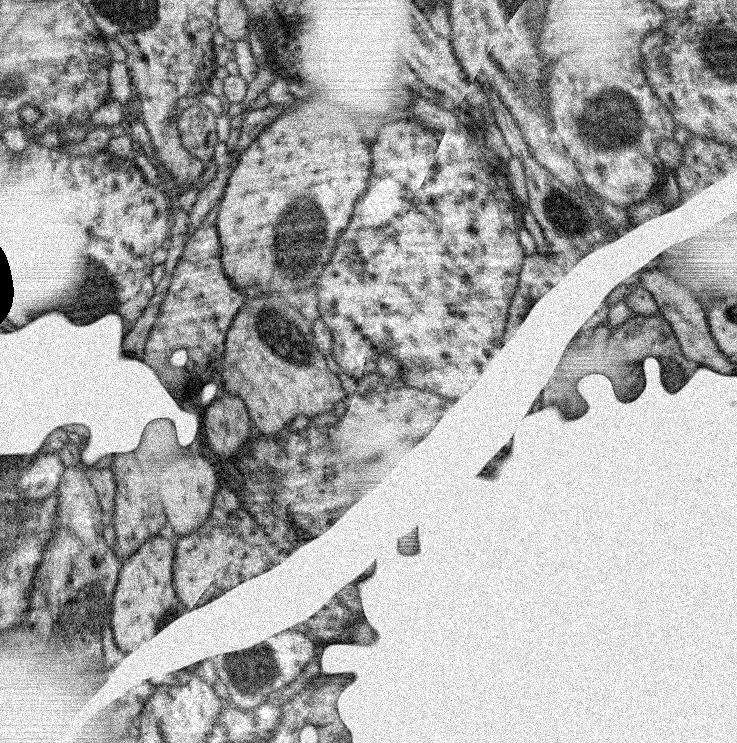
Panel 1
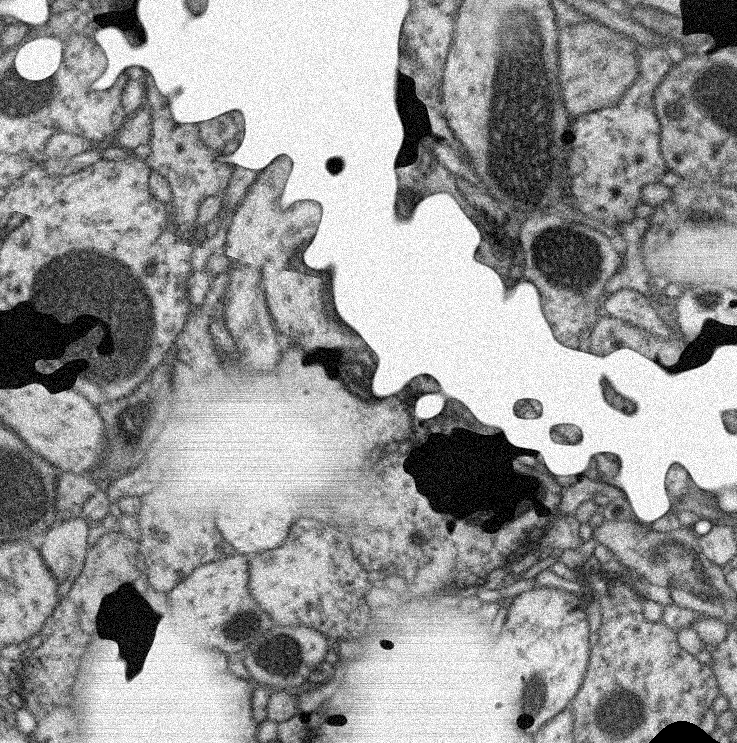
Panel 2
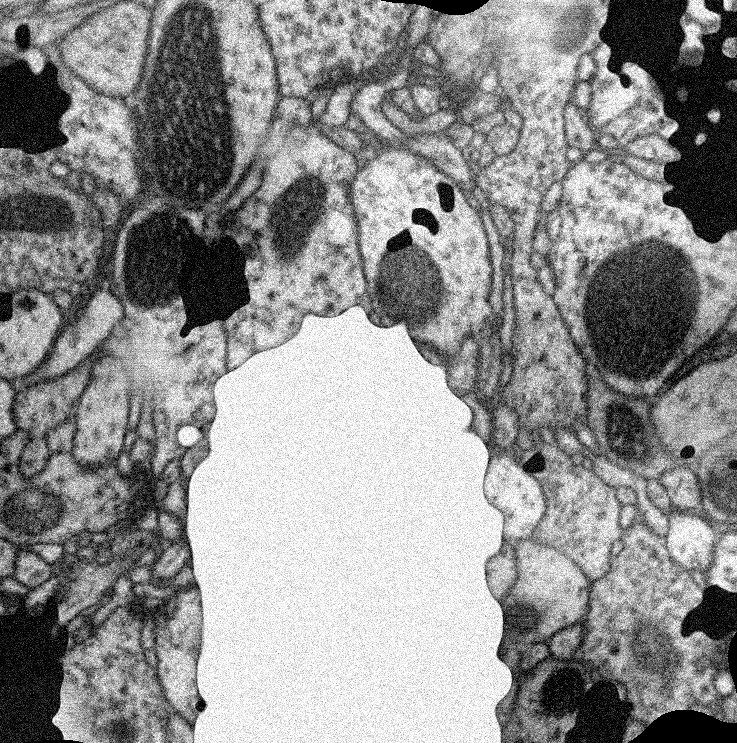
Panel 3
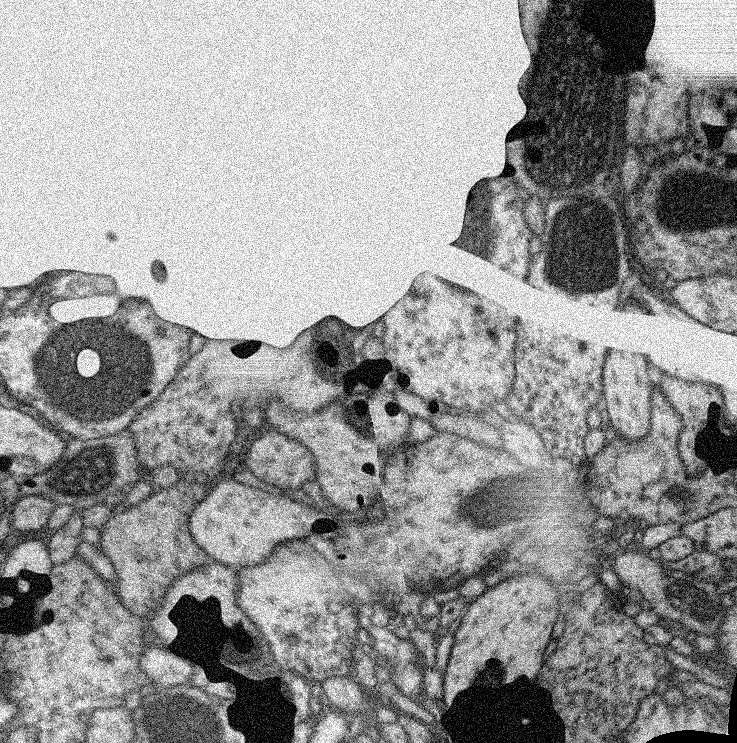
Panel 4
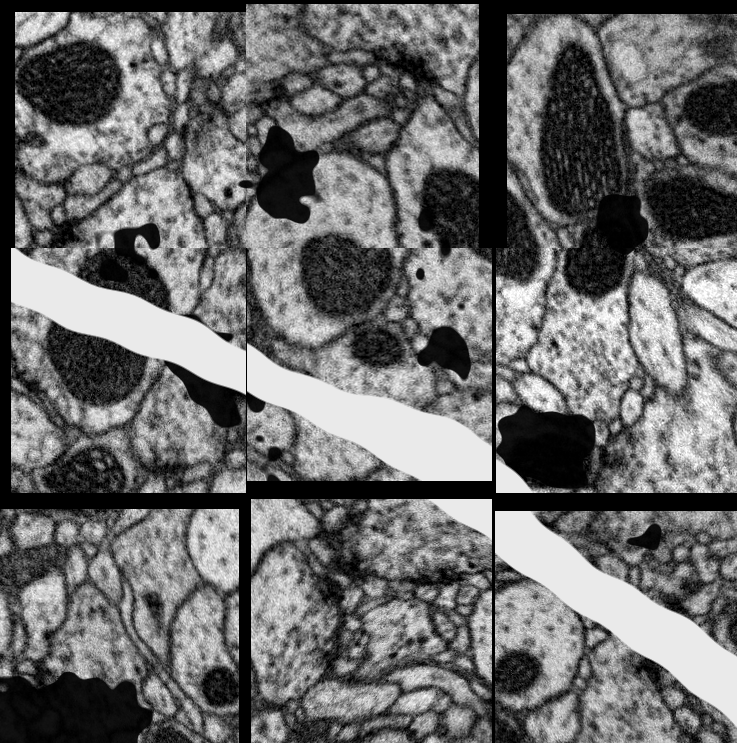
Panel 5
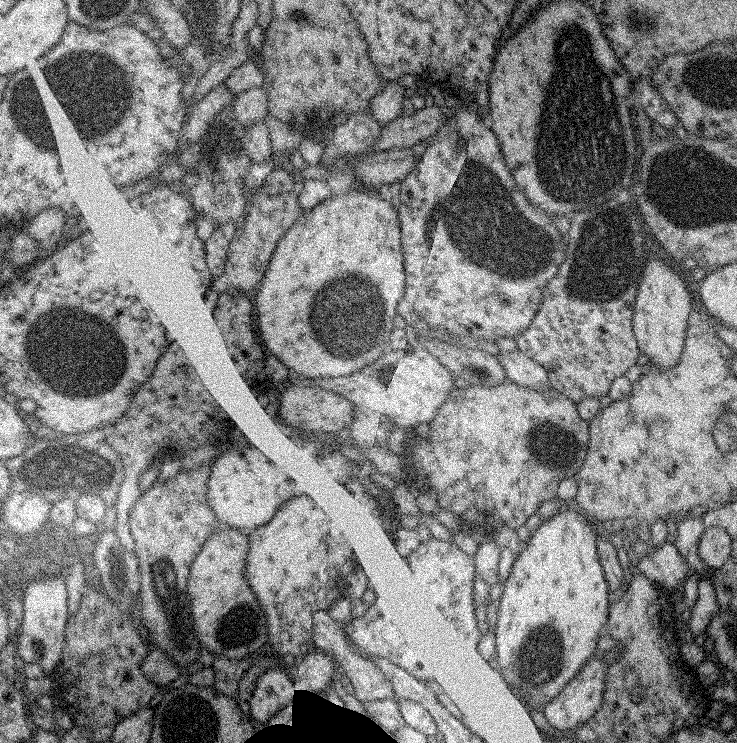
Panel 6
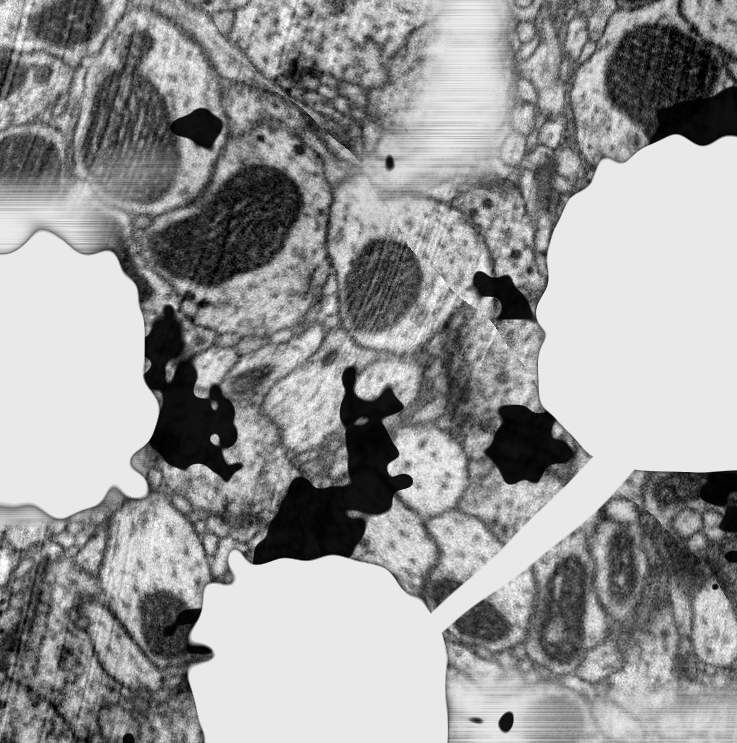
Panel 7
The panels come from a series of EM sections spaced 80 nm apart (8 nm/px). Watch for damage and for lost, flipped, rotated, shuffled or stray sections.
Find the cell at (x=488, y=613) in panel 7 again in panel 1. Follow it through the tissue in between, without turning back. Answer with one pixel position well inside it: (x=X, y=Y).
(x=145, y=610)

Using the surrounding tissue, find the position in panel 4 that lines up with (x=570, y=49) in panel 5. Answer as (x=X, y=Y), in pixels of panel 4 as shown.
(x=570, y=7)

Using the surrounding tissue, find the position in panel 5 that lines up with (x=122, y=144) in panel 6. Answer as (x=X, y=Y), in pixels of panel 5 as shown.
(x=123, y=130)

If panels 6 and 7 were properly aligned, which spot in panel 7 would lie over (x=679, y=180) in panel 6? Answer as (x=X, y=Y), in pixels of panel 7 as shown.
(x=28, y=172)

